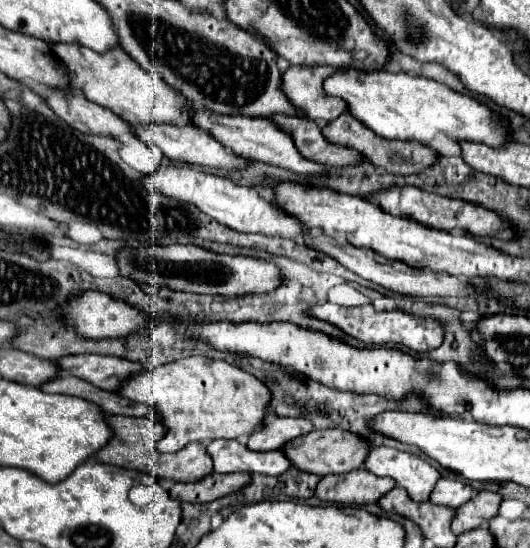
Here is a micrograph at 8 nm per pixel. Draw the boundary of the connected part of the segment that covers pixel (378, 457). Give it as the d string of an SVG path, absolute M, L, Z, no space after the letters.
M389 446L371 448L363 466L375 476L393 478L415 502L427 500L433 484L439 480L439 472L427 460Z

